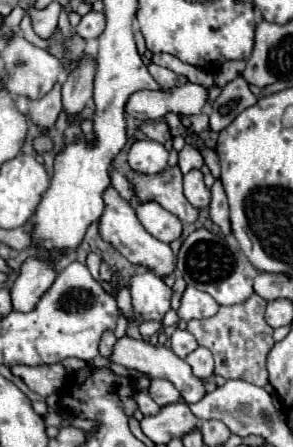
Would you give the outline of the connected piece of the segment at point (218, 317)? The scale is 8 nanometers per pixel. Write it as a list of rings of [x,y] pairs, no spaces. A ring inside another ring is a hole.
[[[251,294],[245,302],[235,304],[235,306],[221,306],[219,312],[211,318],[205,320],[191,320],[187,324],[187,330],[197,338],[199,346],[205,346],[211,350],[215,358],[215,374],[231,380],[231,378],[241,378],[247,380],[255,386],[265,386],[267,384],[267,354],[273,348],[273,328],[269,328],[263,320],[267,302]]]

